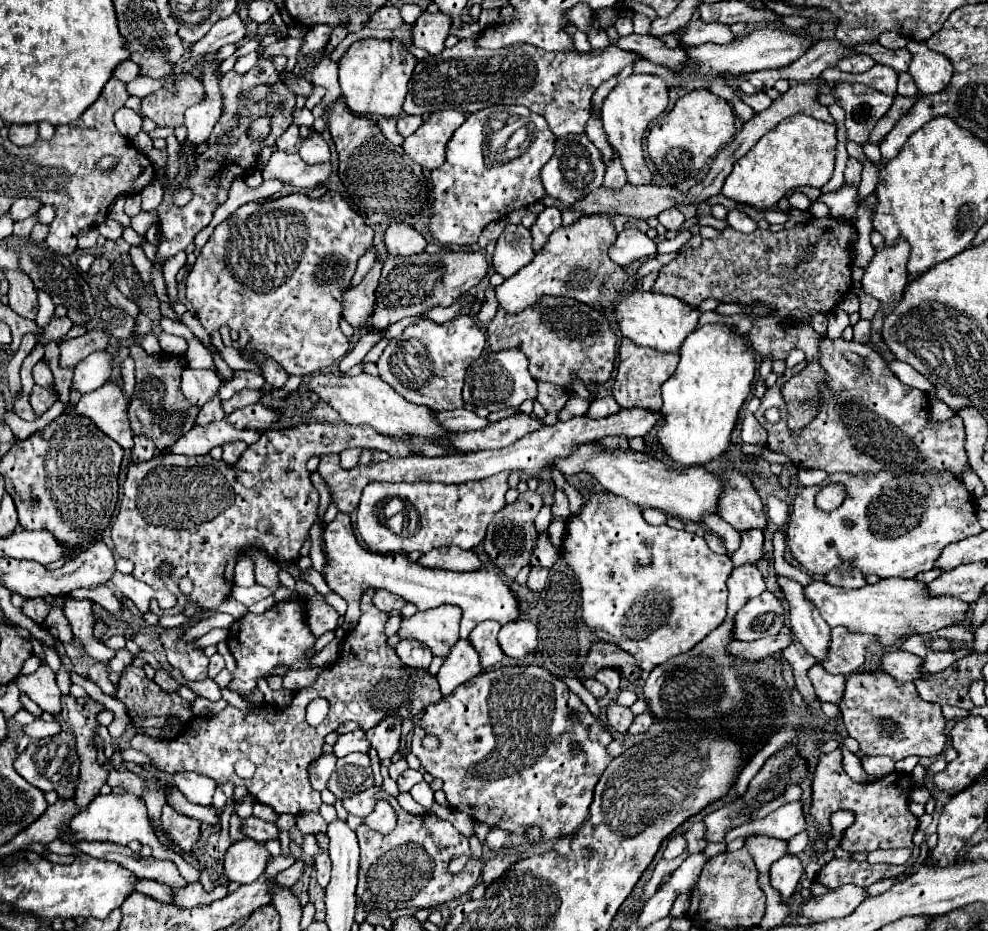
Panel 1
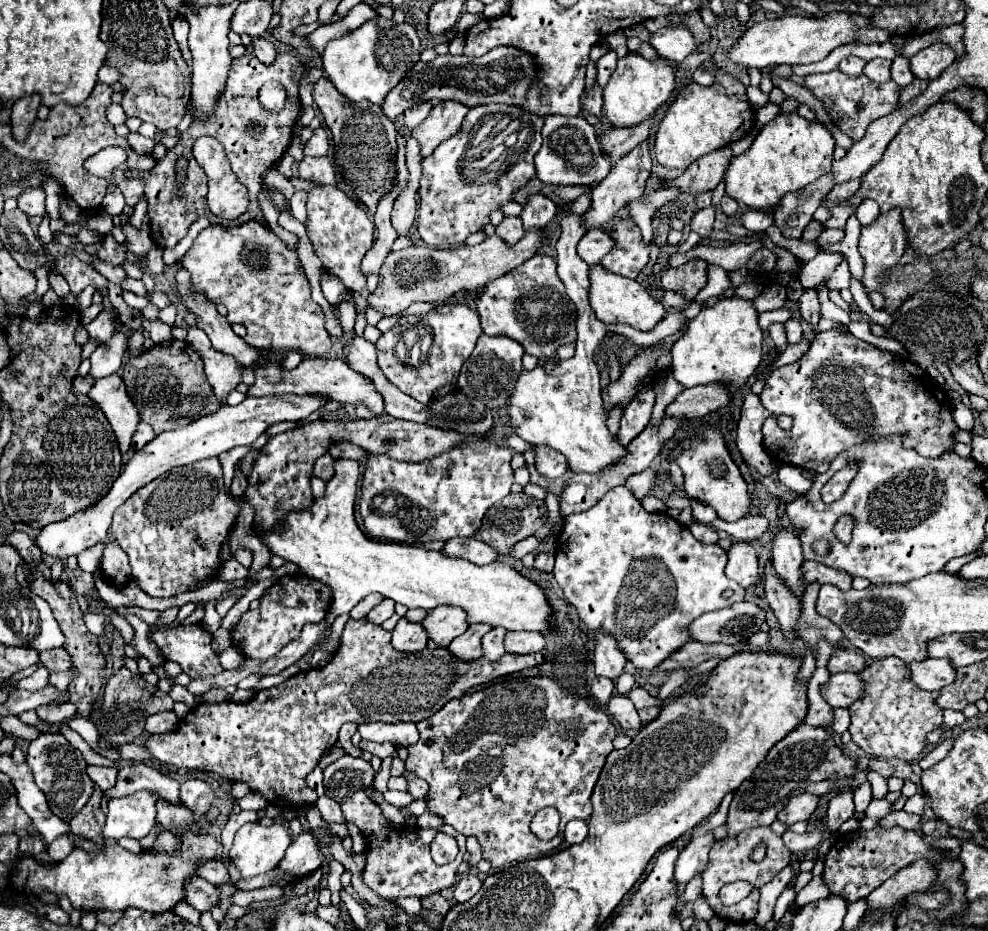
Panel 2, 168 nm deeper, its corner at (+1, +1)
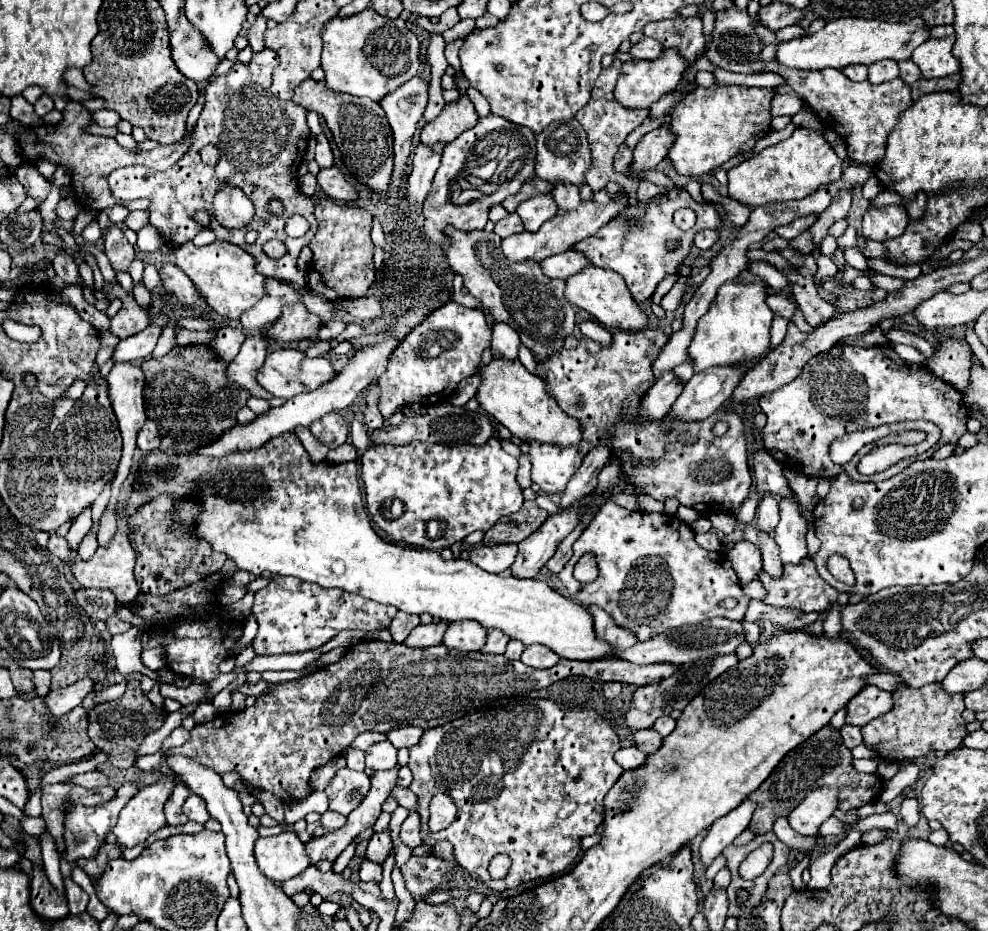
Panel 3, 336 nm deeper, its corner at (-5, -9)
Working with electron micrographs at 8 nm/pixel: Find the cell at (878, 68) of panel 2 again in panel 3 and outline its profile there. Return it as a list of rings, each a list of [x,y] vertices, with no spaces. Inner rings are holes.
[[[880,60],[872,66],[868,66],[868,80],[872,84],[882,84],[888,82],[892,78],[898,76],[898,62],[888,62],[888,60]]]

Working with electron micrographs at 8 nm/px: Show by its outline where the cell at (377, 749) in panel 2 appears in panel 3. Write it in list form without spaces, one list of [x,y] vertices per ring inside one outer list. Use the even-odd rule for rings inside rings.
[[[390,742],[372,744],[366,750],[366,768],[370,770],[390,770],[398,764],[396,748]]]

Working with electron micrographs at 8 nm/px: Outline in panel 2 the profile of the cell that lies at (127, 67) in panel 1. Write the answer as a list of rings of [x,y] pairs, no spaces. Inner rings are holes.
[[[102,66],[98,71],[98,82],[99,83],[106,83],[111,85],[119,80],[119,72],[115,68],[111,68],[109,66]]]

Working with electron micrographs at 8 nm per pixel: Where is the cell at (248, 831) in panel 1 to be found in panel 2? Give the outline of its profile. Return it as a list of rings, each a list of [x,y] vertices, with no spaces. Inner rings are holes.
[[[138,762],[138,764],[124,764],[118,770],[118,782],[114,788],[110,788],[106,794],[110,798],[114,796],[126,796],[126,794],[134,794],[138,790],[148,790],[154,792],[158,796],[158,800],[166,800],[170,804],[178,804],[184,806],[180,800],[180,792],[178,792],[178,780],[170,778],[168,774],[162,774],[160,770]]]

